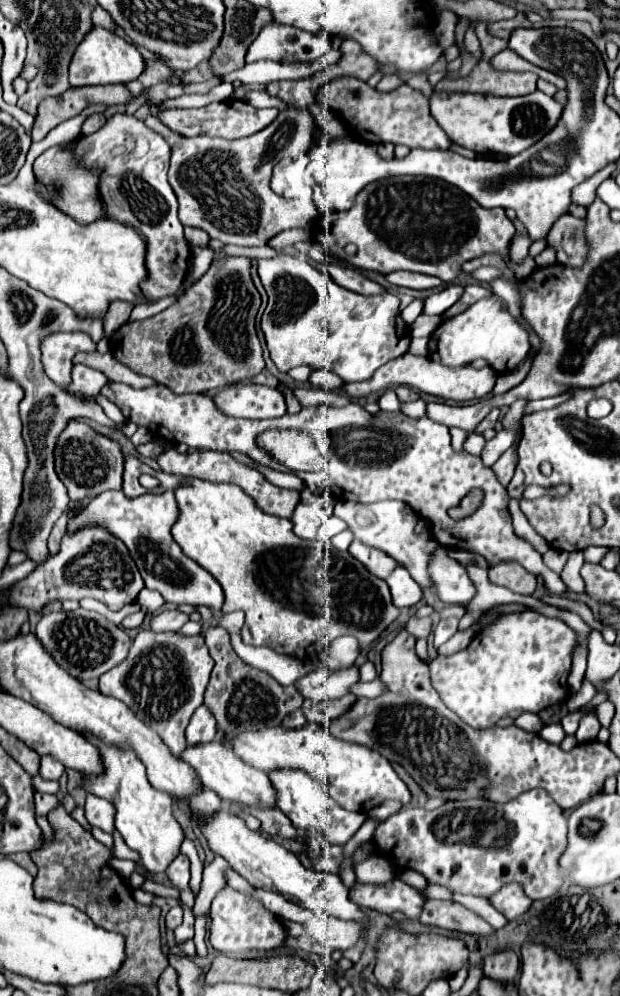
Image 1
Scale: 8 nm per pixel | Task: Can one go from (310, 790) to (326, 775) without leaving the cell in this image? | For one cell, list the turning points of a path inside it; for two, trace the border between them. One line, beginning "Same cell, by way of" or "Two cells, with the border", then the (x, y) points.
Two cells, with the border (266, 772), (273, 769), (302, 769), (315, 781), (319, 781), (322, 788), (325, 789), (329, 797), (339, 807), (347, 809), (347, 811), (366, 814)

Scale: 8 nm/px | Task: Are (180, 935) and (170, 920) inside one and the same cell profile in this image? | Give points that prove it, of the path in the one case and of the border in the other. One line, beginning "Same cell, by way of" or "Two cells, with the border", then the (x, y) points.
Two cells, with the border (174, 931), (179, 925), (181, 925), (181, 923), (183, 923), (184, 911), (182, 910), (182, 905)

